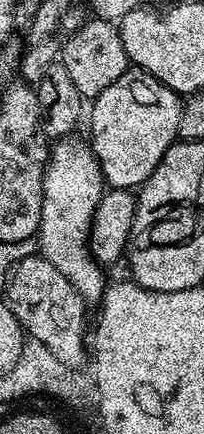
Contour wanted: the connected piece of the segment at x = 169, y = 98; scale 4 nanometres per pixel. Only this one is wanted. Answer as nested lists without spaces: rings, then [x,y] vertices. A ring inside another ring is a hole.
[[[128,71],[125,75],[121,75],[121,79],[117,79],[117,83],[105,87],[101,95],[93,98],[89,105],[89,117],[91,113],[89,144],[103,172],[104,182],[113,189],[135,191],[142,187],[149,179],[149,175],[153,175],[157,163],[161,163],[165,151],[169,151],[169,147],[174,145],[179,137],[182,110],[183,101],[180,94],[162,85],[153,75],[142,71]]]

